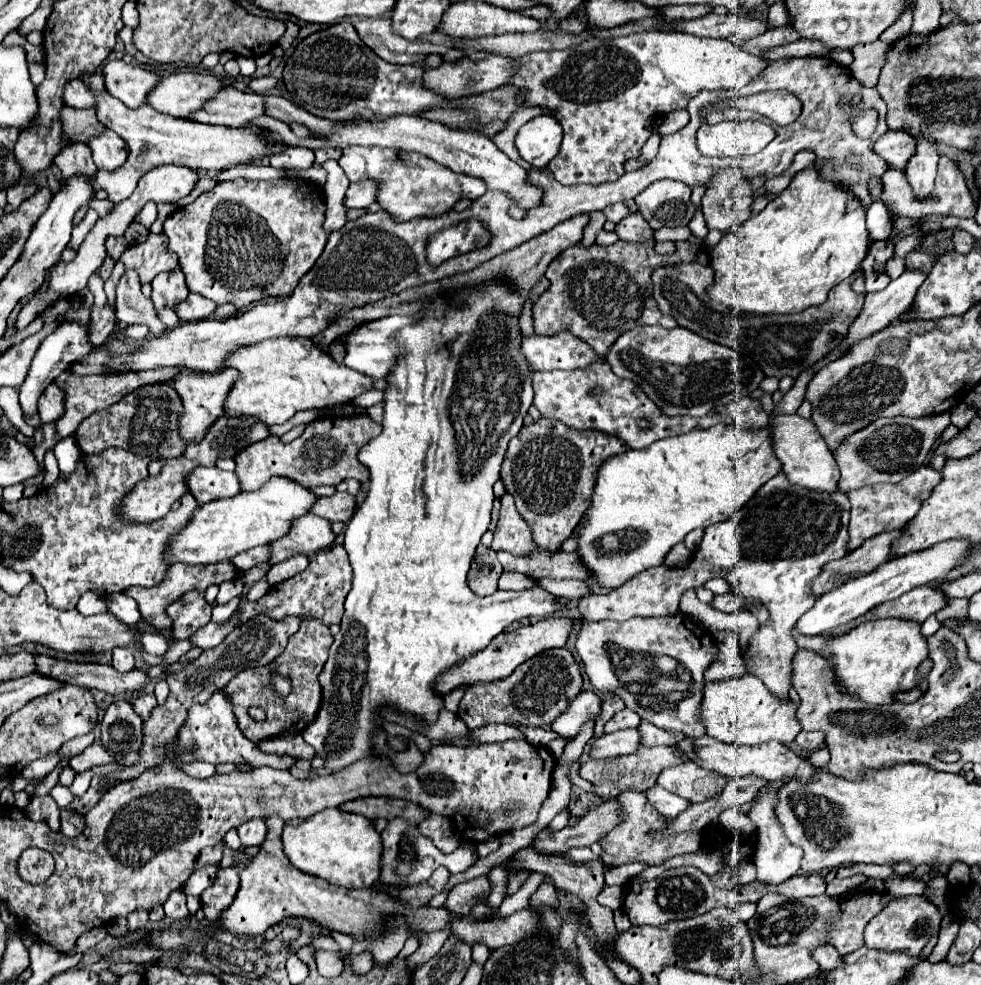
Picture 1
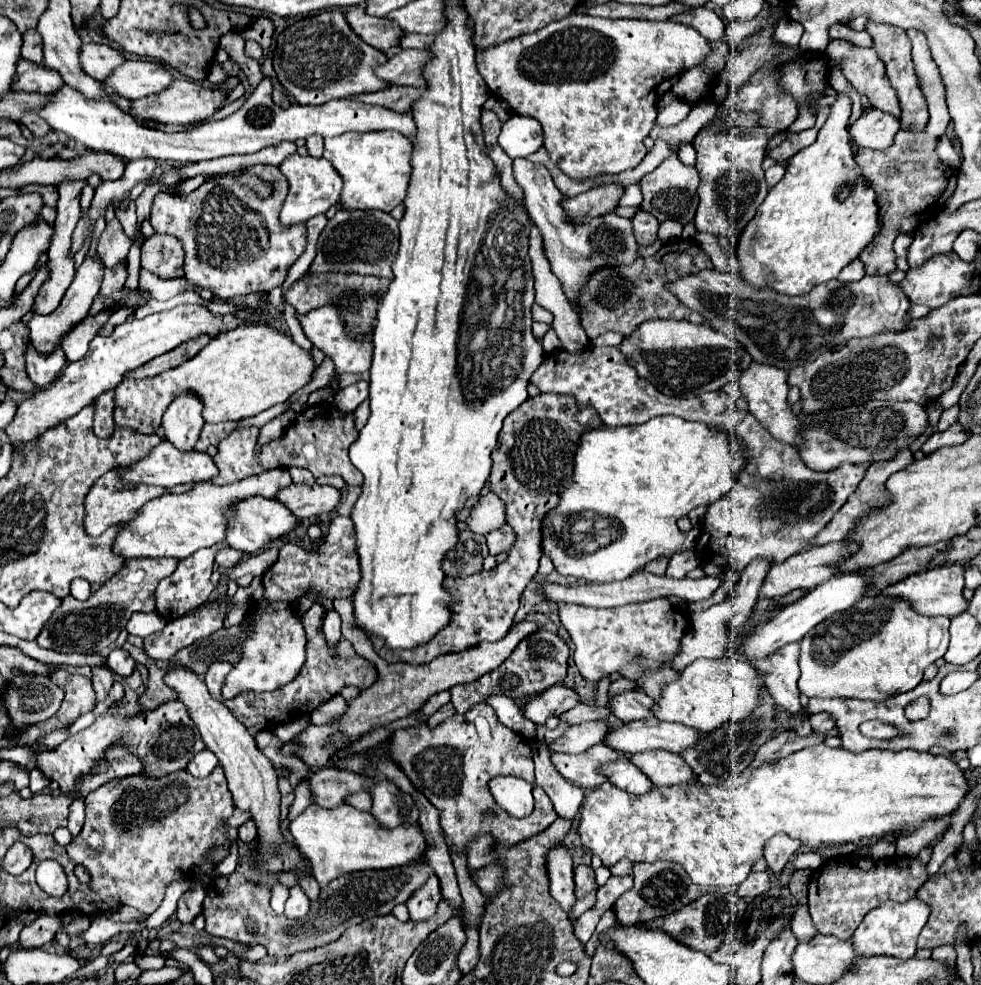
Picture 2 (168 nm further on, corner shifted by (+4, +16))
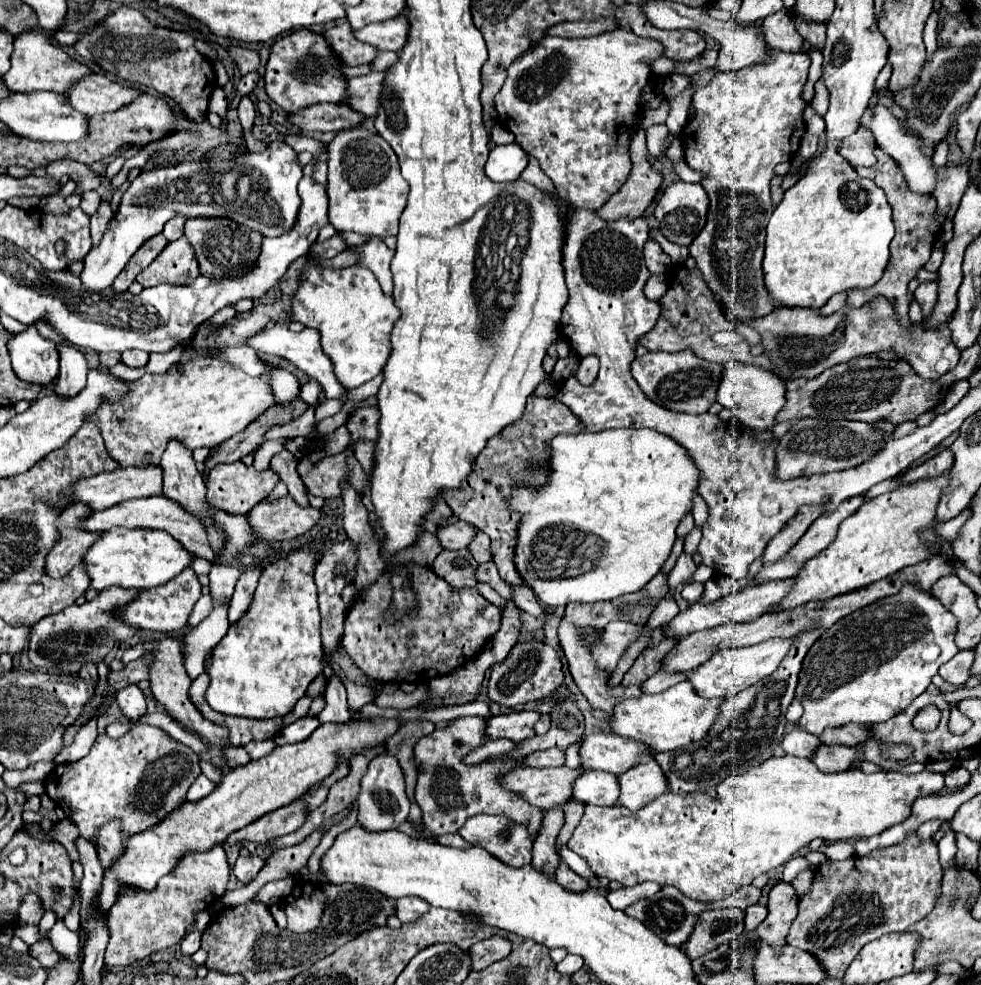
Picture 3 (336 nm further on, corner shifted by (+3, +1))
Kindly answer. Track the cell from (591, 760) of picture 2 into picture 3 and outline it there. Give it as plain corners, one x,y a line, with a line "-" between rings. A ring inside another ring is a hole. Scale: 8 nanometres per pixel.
517,765
505,775
503,785
515,793
521,793
531,805
551,809
565,805
573,797
573,783
583,775
583,767
555,767
555,769
533,769

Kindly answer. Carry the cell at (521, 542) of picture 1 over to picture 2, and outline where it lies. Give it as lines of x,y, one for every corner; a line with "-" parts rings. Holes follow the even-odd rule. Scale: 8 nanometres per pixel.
486,494
480,498
480,502
472,508
470,518
466,520
468,530
476,534
488,534
490,530
496,530
506,524
504,516
504,504
494,494

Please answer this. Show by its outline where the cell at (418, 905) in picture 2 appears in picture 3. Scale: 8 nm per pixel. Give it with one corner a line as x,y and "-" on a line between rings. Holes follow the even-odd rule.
403,897
395,901
397,905
397,917
401,923
411,923
417,921
419,917
423,917
429,911
429,903
425,899
419,897

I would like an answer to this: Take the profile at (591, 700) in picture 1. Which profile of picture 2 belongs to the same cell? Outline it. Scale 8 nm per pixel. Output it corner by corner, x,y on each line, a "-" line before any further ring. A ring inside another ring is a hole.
554,686
538,696
532,696
528,702
522,704
520,710
534,724
544,724
546,718
558,716
558,714
566,712
566,708
574,708
578,702
580,702
580,698
572,688

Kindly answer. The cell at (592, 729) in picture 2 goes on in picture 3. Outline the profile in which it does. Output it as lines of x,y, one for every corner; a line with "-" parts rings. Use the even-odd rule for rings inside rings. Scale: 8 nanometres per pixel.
545,749
545,751
535,751
527,755
527,765
529,767
561,767
565,765
565,751
561,749

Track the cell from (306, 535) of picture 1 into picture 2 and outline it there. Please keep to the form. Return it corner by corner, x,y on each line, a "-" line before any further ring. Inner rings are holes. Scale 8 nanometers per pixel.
250,496
250,500
242,500
242,504
234,504
234,512
230,512
230,516
226,516
226,518
232,520
232,528
230,528
230,532
226,532
224,542
230,548
246,552
246,554
258,552
260,548
264,548
270,542
278,542
284,534
294,530
296,524
300,522
278,500
270,500
270,498
262,498
262,496

